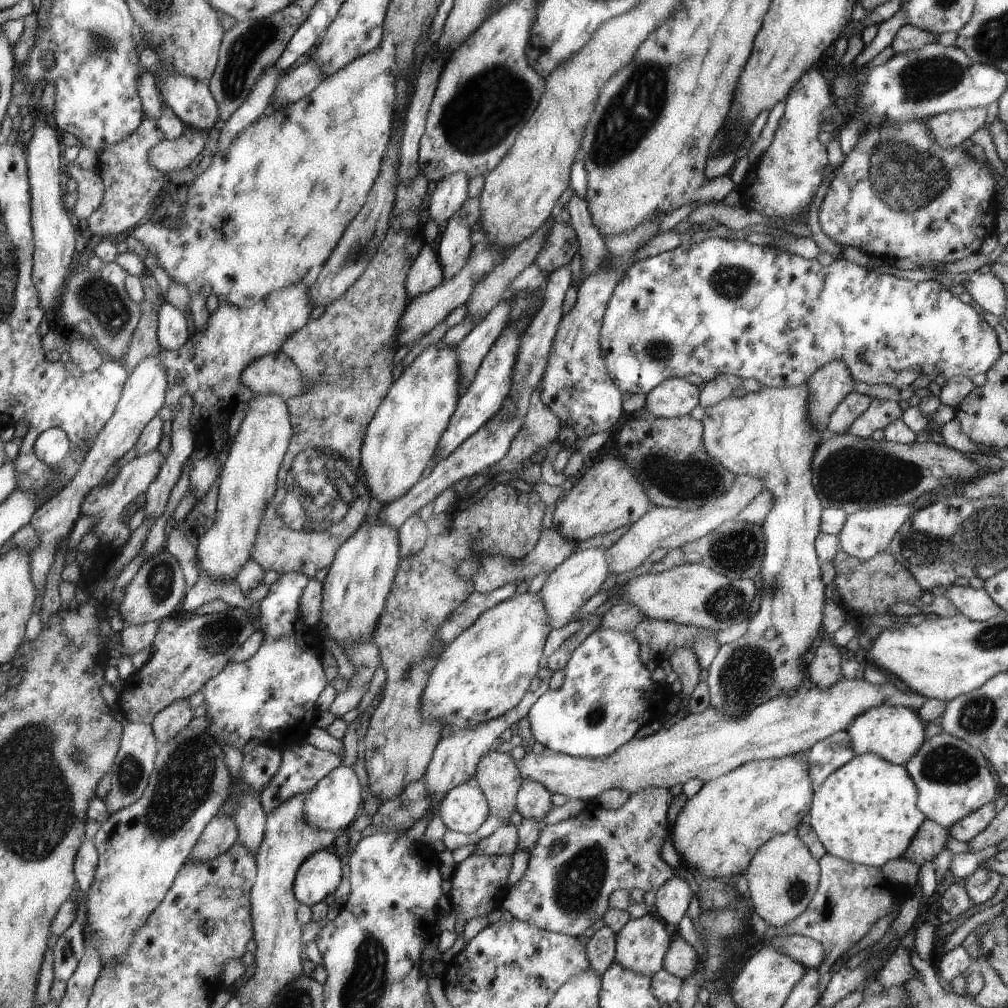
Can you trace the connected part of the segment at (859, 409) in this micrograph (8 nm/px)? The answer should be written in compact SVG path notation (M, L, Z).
M852 391L832 412L827 429L827 435L848 433L848 428L872 404L872 397Z

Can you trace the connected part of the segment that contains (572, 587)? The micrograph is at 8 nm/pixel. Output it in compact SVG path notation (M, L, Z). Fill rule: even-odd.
M607 548L577 550L566 562L548 575L539 593L542 604L548 612L550 628L562 628L572 622L576 612L601 590L604 580L609 576L609 566L612 562L606 550Z

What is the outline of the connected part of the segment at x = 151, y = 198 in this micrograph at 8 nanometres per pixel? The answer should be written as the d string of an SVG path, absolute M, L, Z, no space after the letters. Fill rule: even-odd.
M162 106L160 118L154 120L145 116L138 129L134 130L130 137L98 153L96 171L104 183L104 198L102 204L86 218L92 234L101 238L122 235L122 232L132 228L152 210L152 204L162 192L164 180L168 184L170 178L168 174L164 176L160 170L150 166L150 149L162 141L180 138L182 134L185 134L185 130L186 126L181 118L178 118L170 107Z

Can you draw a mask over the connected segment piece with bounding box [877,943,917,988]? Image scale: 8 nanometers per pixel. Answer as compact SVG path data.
M895 943L891 958L878 971L877 979L882 987L901 986L916 976L917 970L911 964L908 950L900 943Z

